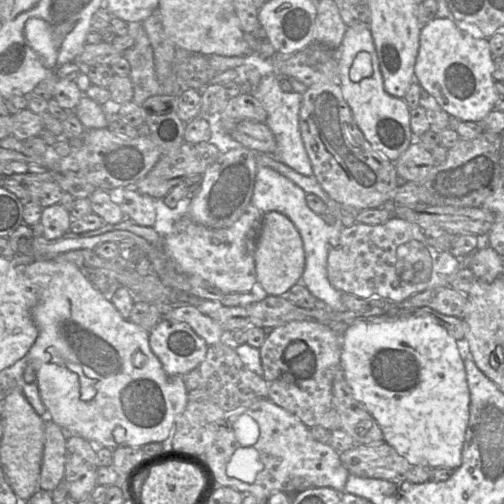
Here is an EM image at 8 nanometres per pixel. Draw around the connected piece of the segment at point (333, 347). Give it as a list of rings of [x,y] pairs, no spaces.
[[[291,321],[282,326],[273,328],[271,330],[267,330],[267,335],[263,345],[259,348],[260,359],[263,368],[263,379],[266,382],[268,392],[269,392],[269,400],[276,405],[280,406],[284,410],[289,413],[295,415],[297,418],[301,420],[301,422],[306,425],[308,428],[314,426],[321,426],[328,430],[329,432],[340,429],[340,418],[333,406],[332,403],[332,383],[334,376],[338,369],[341,369],[340,366],[340,358],[341,358],[341,337],[337,334],[337,332],[333,331],[331,326],[320,324],[317,322],[309,322],[309,321]]]

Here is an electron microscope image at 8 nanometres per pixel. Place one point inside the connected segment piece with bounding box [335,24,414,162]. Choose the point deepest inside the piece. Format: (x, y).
(384, 120)

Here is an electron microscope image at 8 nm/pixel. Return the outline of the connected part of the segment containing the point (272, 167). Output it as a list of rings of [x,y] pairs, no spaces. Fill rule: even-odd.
[[[259,154],[258,164],[250,204],[263,214],[277,211],[290,219],[301,236],[305,253],[305,267],[301,282],[316,299],[327,304],[332,311],[345,310],[341,301],[342,292],[334,288],[327,277],[328,253],[337,245],[344,228],[340,215],[341,205],[328,196],[313,175],[304,176],[297,173],[278,161],[272,154]],[[306,194],[315,194],[326,204],[327,209],[336,219],[333,225],[327,225],[321,215],[314,213],[307,206]]]

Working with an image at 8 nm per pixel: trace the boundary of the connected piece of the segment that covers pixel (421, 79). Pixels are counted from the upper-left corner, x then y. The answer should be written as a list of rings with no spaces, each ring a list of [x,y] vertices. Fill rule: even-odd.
[[[435,17],[421,26],[415,81],[450,116],[479,122],[494,108],[494,63],[486,38],[478,27],[465,21]]]

